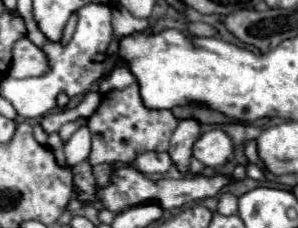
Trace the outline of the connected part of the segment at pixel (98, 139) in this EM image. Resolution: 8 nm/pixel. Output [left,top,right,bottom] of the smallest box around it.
[87,83,179,187]

